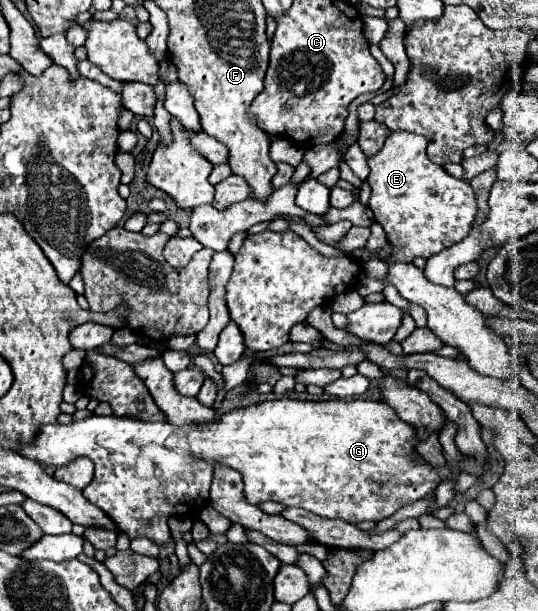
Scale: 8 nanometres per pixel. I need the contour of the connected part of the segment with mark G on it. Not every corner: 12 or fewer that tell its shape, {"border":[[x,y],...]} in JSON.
{"border":[[274,399],[174,427],[92,415],[20,453],[170,539],[214,465],[248,503],[382,521],[452,477],[382,401]]}

